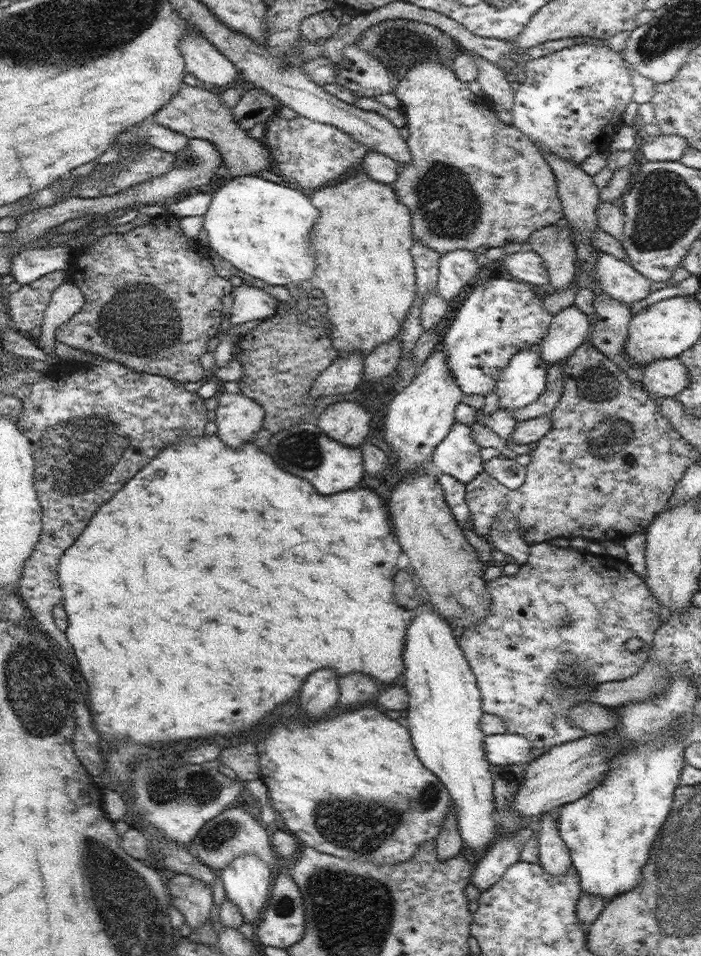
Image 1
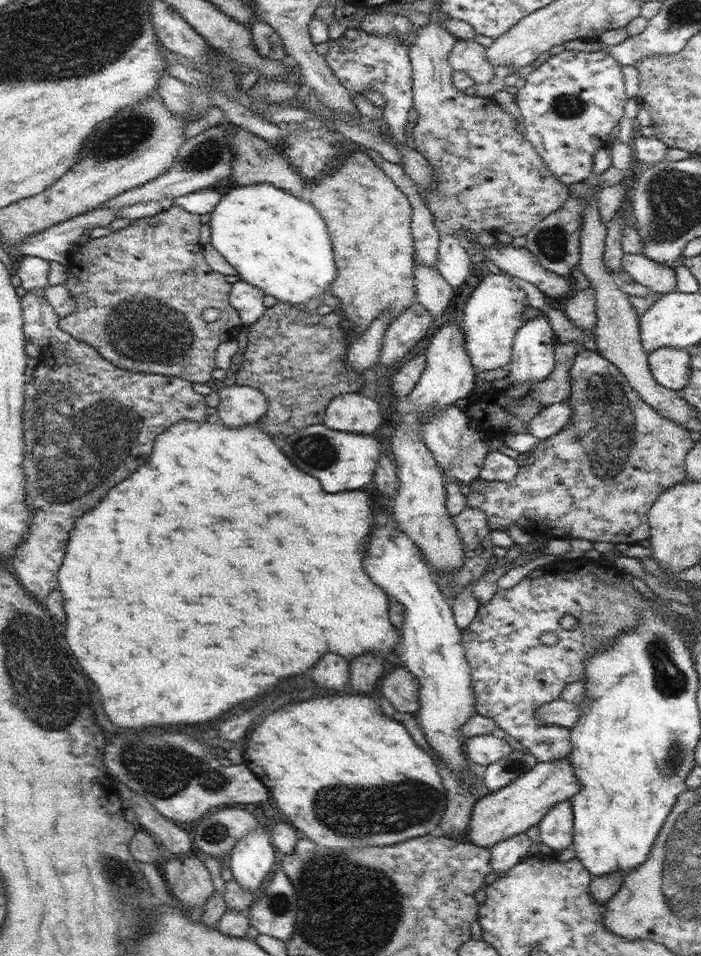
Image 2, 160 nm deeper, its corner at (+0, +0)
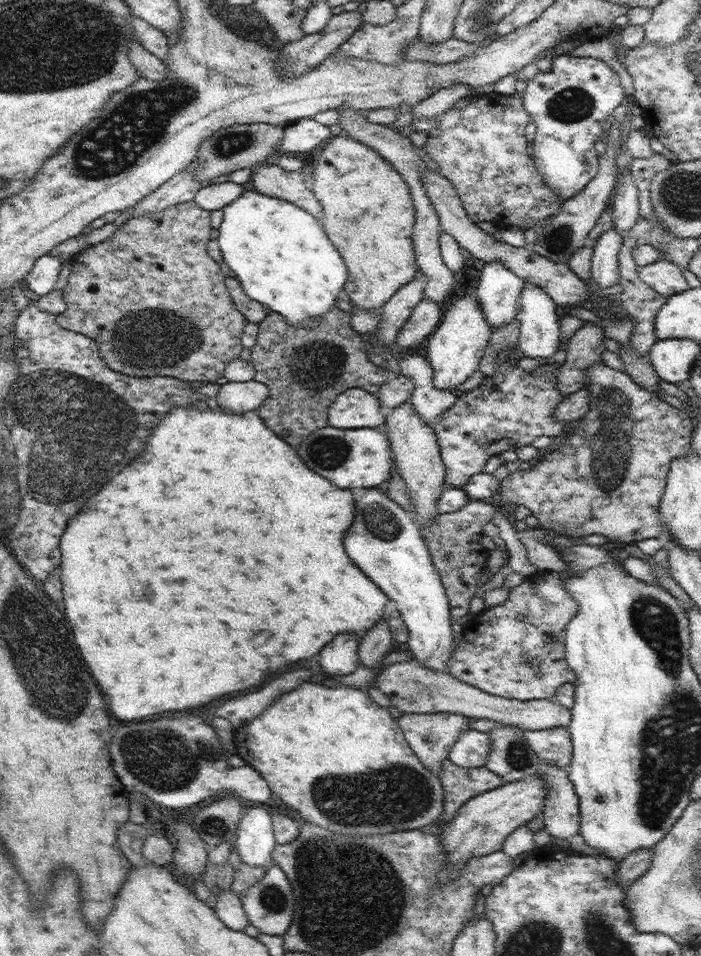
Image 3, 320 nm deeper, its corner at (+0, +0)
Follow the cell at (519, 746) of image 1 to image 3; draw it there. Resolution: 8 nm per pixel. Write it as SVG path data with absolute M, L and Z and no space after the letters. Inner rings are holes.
M470 729L458 736L448 754L450 761L456 766L476 768L485 766L490 758L490 750L492 750L490 734Z

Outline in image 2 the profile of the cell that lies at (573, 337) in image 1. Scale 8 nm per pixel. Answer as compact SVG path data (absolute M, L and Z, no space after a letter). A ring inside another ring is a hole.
M594 286L578 291L564 300L564 315L576 326L584 329L594 329L597 323L596 289Z

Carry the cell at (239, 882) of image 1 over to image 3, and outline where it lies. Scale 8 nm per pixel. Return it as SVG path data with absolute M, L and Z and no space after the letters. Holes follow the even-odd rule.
M260 805L245 810L237 828L237 839L233 842L240 862L251 867L263 867L272 862L272 852L277 842L271 815L268 808Z

